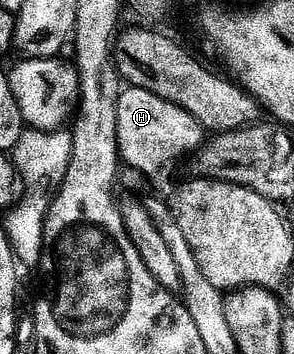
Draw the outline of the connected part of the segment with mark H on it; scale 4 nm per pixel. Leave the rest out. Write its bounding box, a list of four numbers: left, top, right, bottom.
[113,86,203,170]

